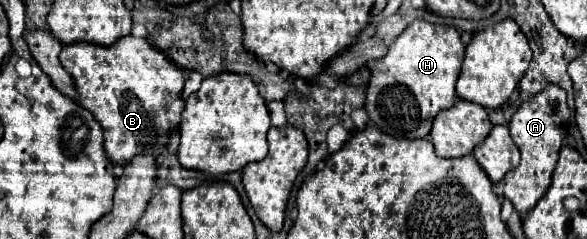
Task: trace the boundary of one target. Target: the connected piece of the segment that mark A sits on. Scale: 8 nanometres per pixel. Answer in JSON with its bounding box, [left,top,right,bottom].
[503,86,571,216]

